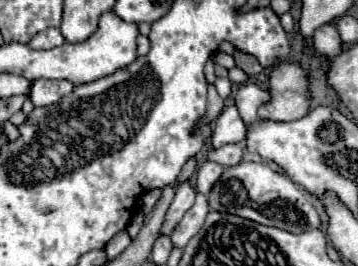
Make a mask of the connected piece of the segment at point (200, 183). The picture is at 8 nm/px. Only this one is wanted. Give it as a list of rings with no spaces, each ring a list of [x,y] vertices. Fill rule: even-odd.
[[[203,162],[201,168],[199,168],[199,172],[197,172],[197,180],[195,180],[197,192],[209,194],[211,188],[213,188],[213,184],[221,178],[221,172],[223,172],[223,170],[225,170],[225,168],[223,168],[221,164],[215,164],[215,162]]]

